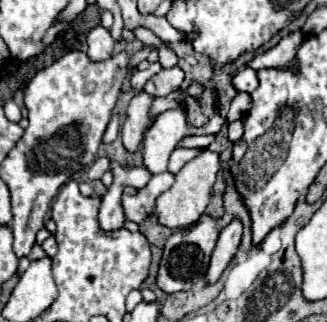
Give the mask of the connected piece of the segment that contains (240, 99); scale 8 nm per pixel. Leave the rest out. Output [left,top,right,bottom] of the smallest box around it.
[227,93,249,121]

